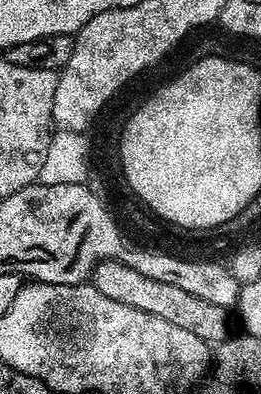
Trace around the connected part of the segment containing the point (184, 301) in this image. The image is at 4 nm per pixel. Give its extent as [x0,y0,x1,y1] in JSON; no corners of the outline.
[92,259,231,346]

